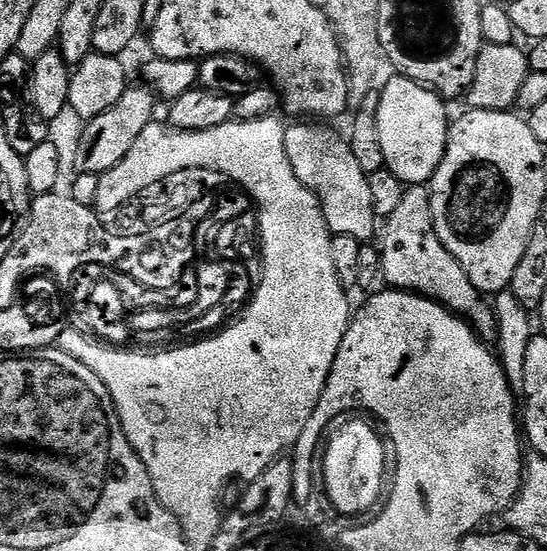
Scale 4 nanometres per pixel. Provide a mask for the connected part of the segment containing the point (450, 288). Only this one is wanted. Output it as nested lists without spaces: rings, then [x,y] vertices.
[[[407,185],[404,200],[400,200],[396,212],[388,220],[390,231],[386,234],[386,243],[380,249],[382,260],[381,277],[386,277],[385,285],[395,290],[404,290],[408,294],[419,294],[421,298],[430,298],[446,309],[467,319],[474,327],[474,333],[487,344],[497,343],[498,321],[494,311],[484,303],[483,295],[468,280],[468,272],[460,268],[456,256],[440,244],[436,236],[436,224],[432,216],[432,200],[425,185]]]

